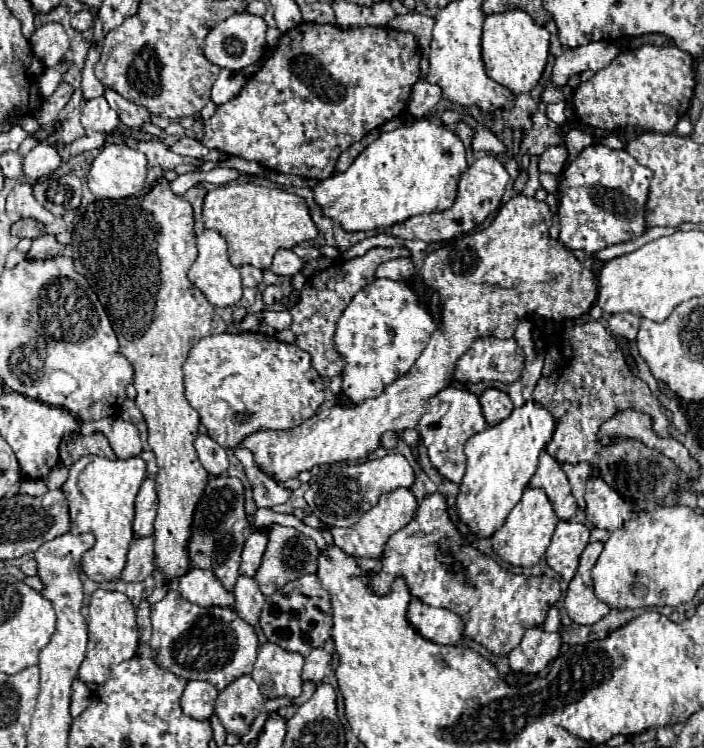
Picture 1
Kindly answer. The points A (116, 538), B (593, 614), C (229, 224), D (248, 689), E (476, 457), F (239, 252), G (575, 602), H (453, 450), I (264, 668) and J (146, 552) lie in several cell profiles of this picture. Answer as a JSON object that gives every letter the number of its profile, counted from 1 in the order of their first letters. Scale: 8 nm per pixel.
{"A":1,"B":2,"C":3,"D":4,"E":5,"F":3,"G":2,"H":6,"I":7,"J":8}

